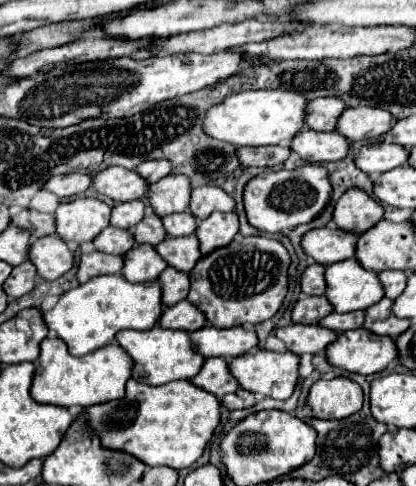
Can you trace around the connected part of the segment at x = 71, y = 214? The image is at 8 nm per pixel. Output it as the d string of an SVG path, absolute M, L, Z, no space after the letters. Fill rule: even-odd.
M75 198L59 204L55 218L57 234L67 244L83 244L95 240L109 226L111 206L99 198Z

